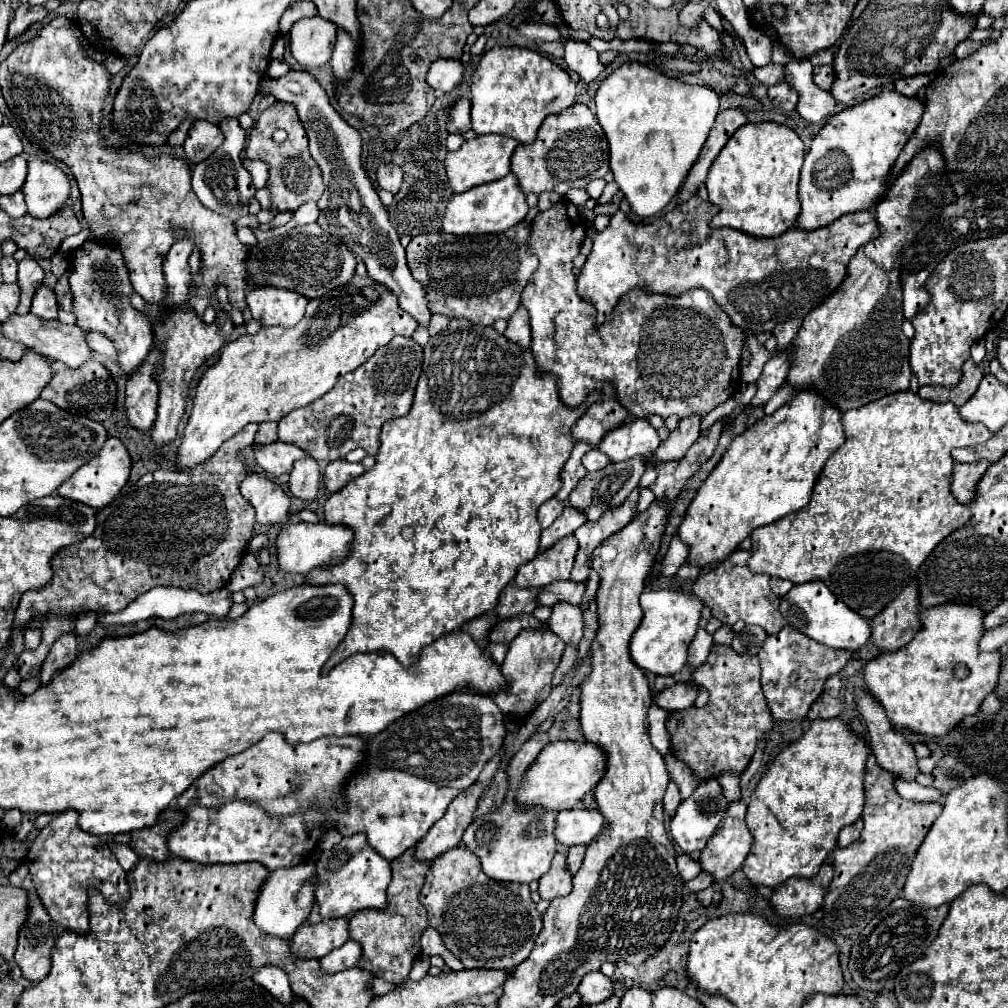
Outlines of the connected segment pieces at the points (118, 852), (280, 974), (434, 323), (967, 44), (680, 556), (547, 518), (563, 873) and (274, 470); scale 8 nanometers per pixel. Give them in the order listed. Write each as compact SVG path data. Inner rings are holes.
M111 844L111 850L113 850L113 854L117 856L117 860L119 860L119 864L121 864L121 868L127 872L127 870L131 870L137 862L139 862L139 856L135 856L135 852L127 846L127 844Z
M265 966L263 970L255 972L253 980L259 986L263 986L265 990L269 990L269 994L275 1000L279 1000L281 1004L285 1004L285 1006L289 1006L295 1000L293 992L291 992L291 986L289 986L289 978L287 978L287 974L281 968L269 968L269 966Z
M433 314L430 319L429 334L431 337L445 330L449 325L450 318L442 314Z
M963 40L963 42L959 42L959 46L955 48L955 58L957 60L963 60L963 58L967 58L967 56L971 56L977 48L981 46L981 42L973 42L973 40Z
M673 536L673 540L669 544L669 550L659 564L659 572L667 578L673 578L677 574L677 570L685 564L687 554L689 554L689 548L679 540L679 536Z
M557 498L547 500L547 502L539 508L539 514L537 514L541 528L549 528L549 526L555 522L555 518L563 512L563 508L565 508L565 504L559 502Z
M555 854L551 870L539 880L539 894L543 900L553 900L557 896L567 896L571 892L571 874L567 870L567 860L563 854Z
M271 442L265 446L255 446L255 460L257 464L273 476L281 476L285 472L291 472L293 462L299 458L305 458L307 452L299 450L297 446L285 444L285 442Z

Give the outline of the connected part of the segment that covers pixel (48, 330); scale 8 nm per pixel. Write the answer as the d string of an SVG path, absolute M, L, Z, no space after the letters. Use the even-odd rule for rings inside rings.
M11 314L11 318L7 318L3 322L3 334L15 342L23 342L29 350L33 350L49 360L61 360L69 368L79 368L93 354L93 350L89 348L87 340L85 340L89 330L83 330L77 324L63 324L59 320L43 320L43 318L37 318L35 314L27 314L27 316Z

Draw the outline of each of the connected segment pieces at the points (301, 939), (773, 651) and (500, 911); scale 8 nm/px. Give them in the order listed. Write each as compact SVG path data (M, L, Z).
M337 918L337 920L323 920L319 924L303 924L295 932L291 940L291 952L299 954L301 958L323 958L333 948L343 946L349 940L347 934L349 920Z
M785 626L781 632L767 636L763 650L759 652L761 662L761 684L773 714L775 722L781 720L801 720L807 716L811 704L821 696L825 680L833 674L839 674L847 664L851 654L843 654L841 650L831 650L795 630L793 626Z
M453 848L431 862L431 868L425 876L425 884L419 894L419 902L427 910L429 924L433 928L443 928L443 938L455 938L443 940L443 944L465 964L465 968L511 970L529 956L535 944L535 936L541 930L541 914L535 910L535 904L529 898L529 886L515 882L507 884L487 878L481 870L479 858L475 858L475 854L467 848Z

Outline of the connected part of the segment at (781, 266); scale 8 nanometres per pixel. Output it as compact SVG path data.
M695 196L695 198L691 198L689 202L675 206L675 208L673 208L671 212L667 212L665 216L655 218L655 222L651 222L651 224L635 224L635 222L631 222L631 220L627 218L627 214L623 214L623 212L619 210L619 212L615 212L615 214L611 216L609 226L607 226L603 232L593 232L593 234L591 234L593 248L591 248L591 254L587 256L585 266L583 266L581 272L579 272L579 278L577 278L577 294L579 294L579 298L591 302L591 304L597 308L597 326L601 326L601 324L605 322L605 318L613 312L613 308L617 306L617 302L619 302L629 290L633 290L633 288L643 290L643 292L649 292L649 294L655 294L655 292L657 292L657 294L667 294L667 296L679 296L679 294L683 294L683 292L687 292L687 290L691 290L691 288L703 288L703 290L707 290L707 292L713 294L715 302L727 312L727 316L731 318L731 322L733 322L735 326L739 326L747 338L751 338L751 336L757 336L759 332L773 330L777 324L783 324L783 322L787 322L787 320L797 320L797 318L803 318L805 314L809 314L815 306L819 306L819 304L843 282L847 264L849 264L849 260L855 256L855 252L857 252L863 244L867 244L869 240L873 240L875 236L879 236L877 220L875 220L873 212L867 210L867 212L847 214L847 216L835 220L833 224L823 226L823 228L817 228L817 230L811 230L811 232L801 232L801 230L791 228L791 230L787 230L787 232L783 232L781 236L775 236L775 238L757 238L757 236L749 236L749 234L739 234L739 248L737 248L737 234L735 234L735 248L733 248L733 234L731 234L731 248L729 248L729 240L725 242L725 234L723 234L723 244L721 244L721 240L719 240L721 234L717 236L717 234L709 228L709 220L711 220L711 218L713 218L713 204L701 202L701 200L697 200L697 196Z

